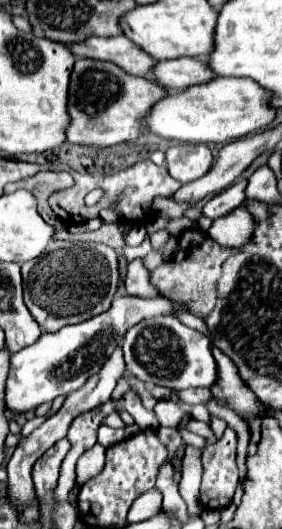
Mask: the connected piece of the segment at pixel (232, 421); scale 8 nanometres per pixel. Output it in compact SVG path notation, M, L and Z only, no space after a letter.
M209 399L209 401L205 403L205 407L207 407L207 411L209 411L213 417L225 419L227 425L237 433L236 463L239 469L240 481L243 482L247 474L246 458L248 445L251 439L251 434L246 422L241 419L239 415L235 415L231 409L227 409L227 407L219 407L215 399Z

